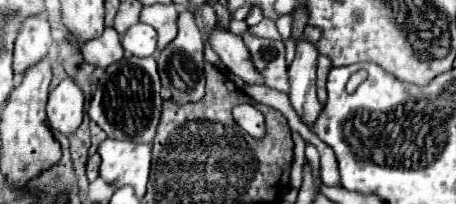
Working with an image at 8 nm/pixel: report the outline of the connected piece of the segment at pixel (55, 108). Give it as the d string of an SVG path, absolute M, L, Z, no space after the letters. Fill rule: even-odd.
M73 79L61 81L47 101L47 121L57 133L71 135L81 125L83 119L83 93L73 83Z

